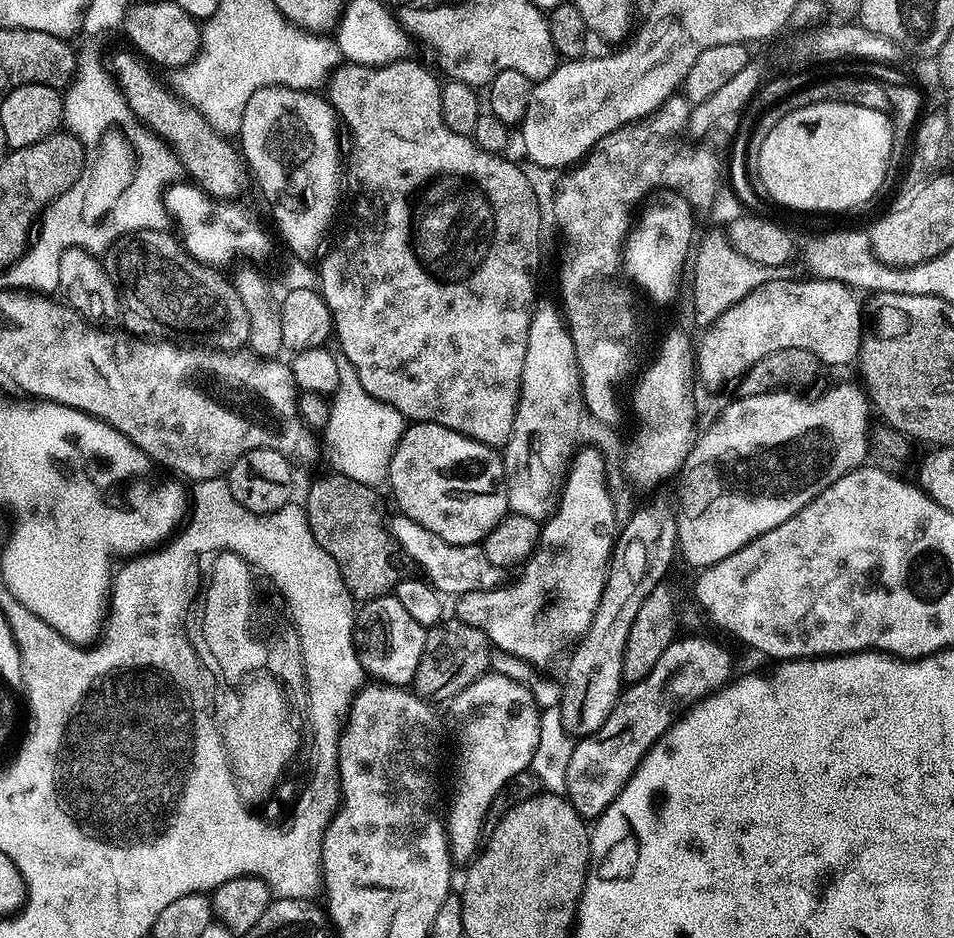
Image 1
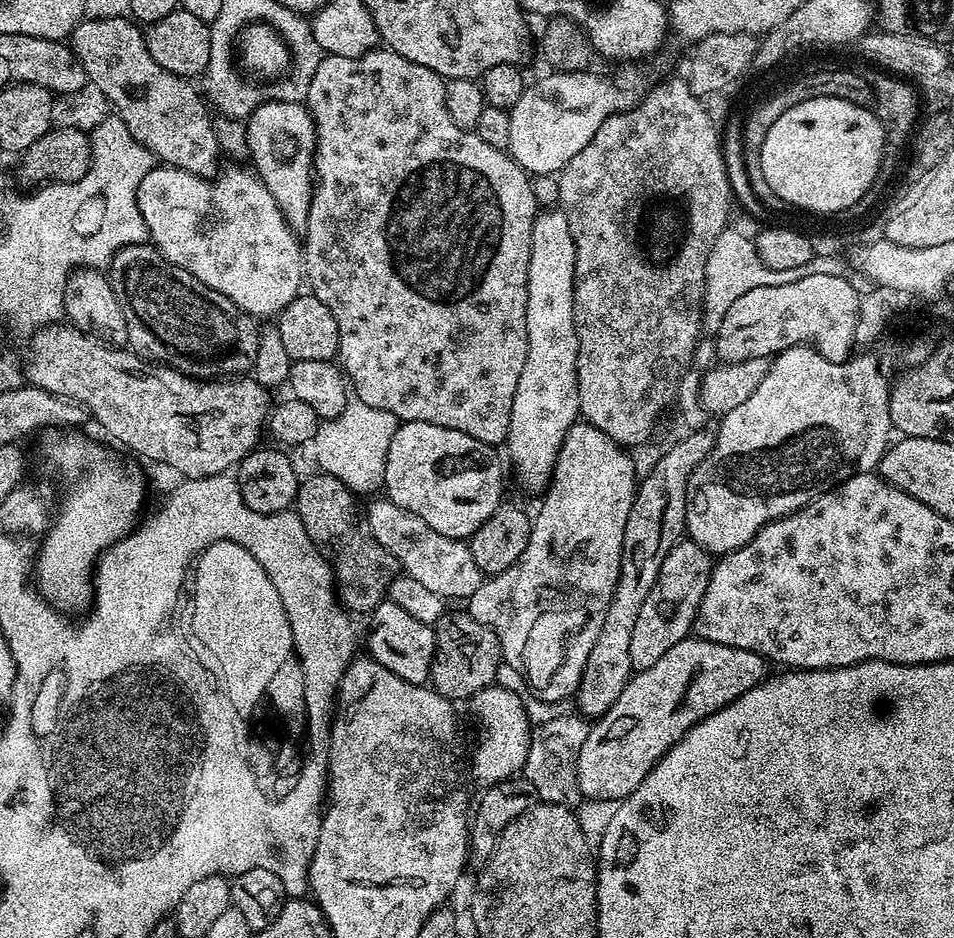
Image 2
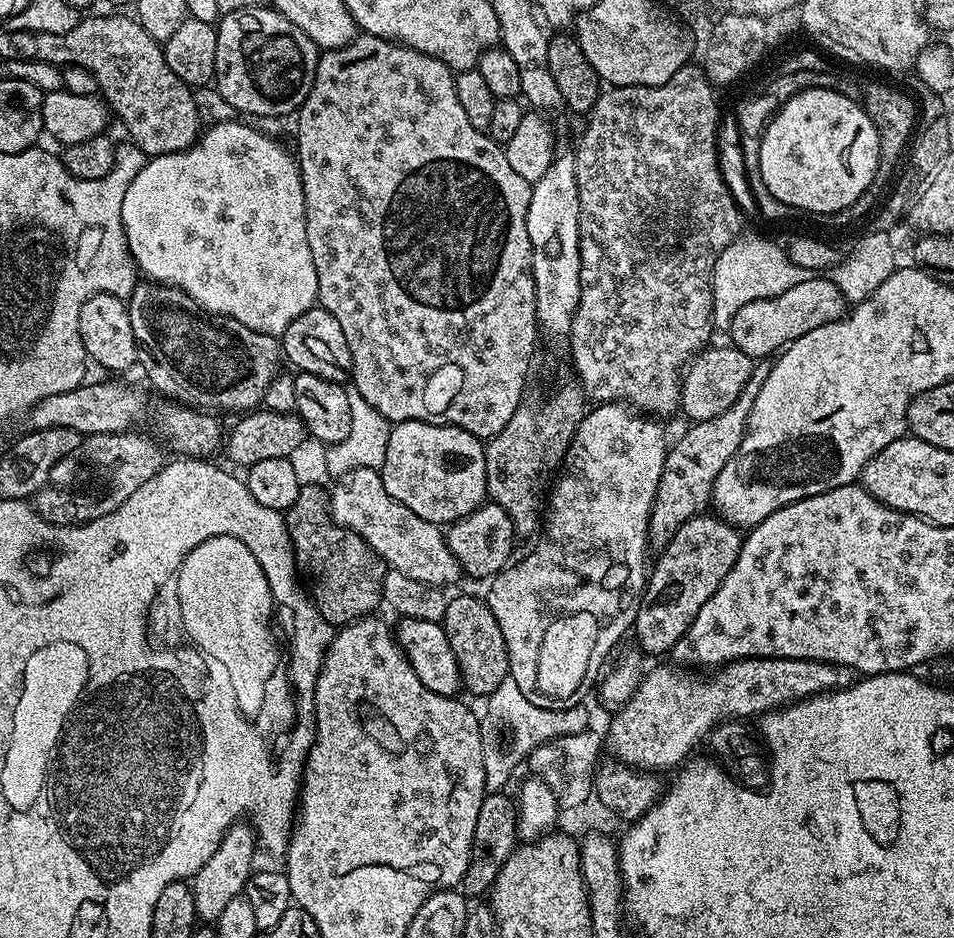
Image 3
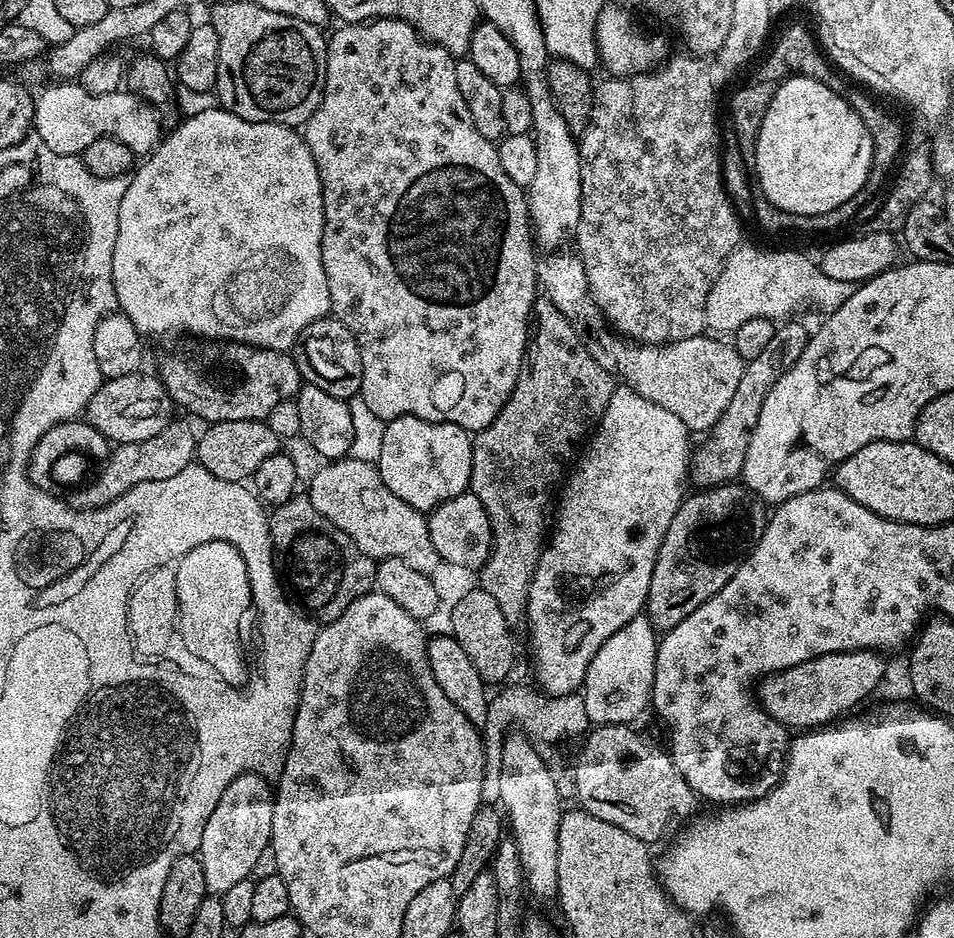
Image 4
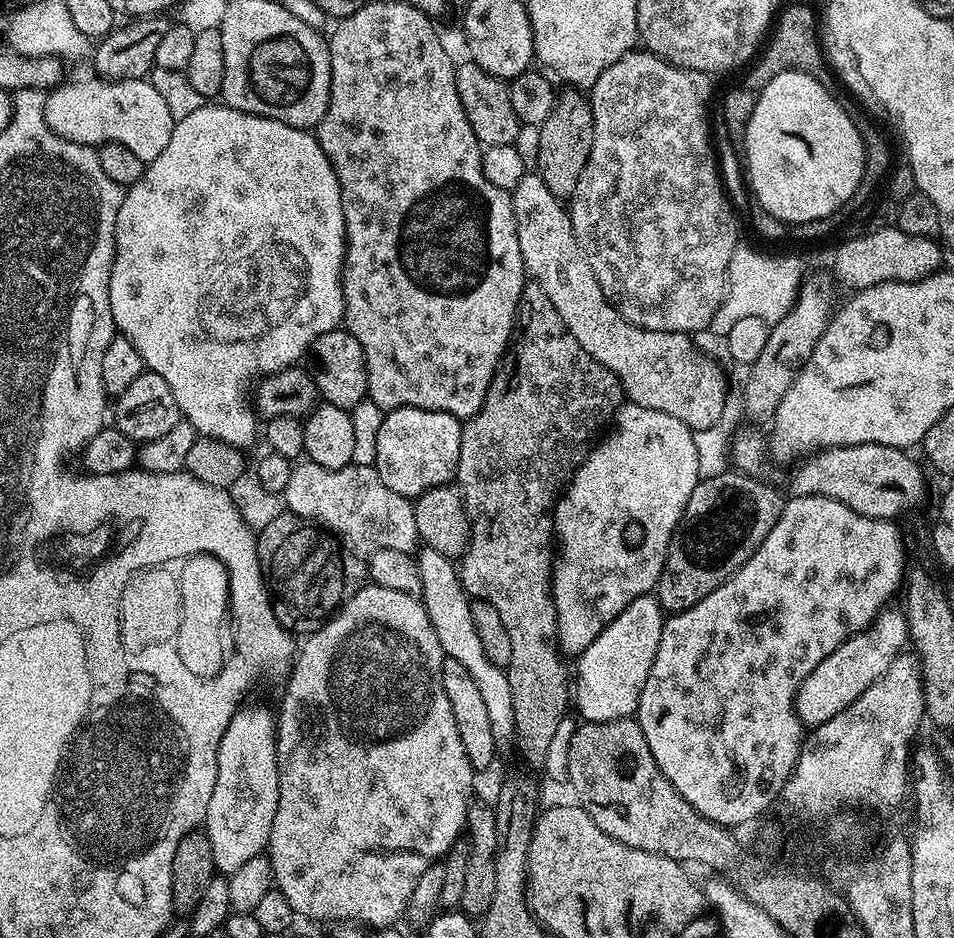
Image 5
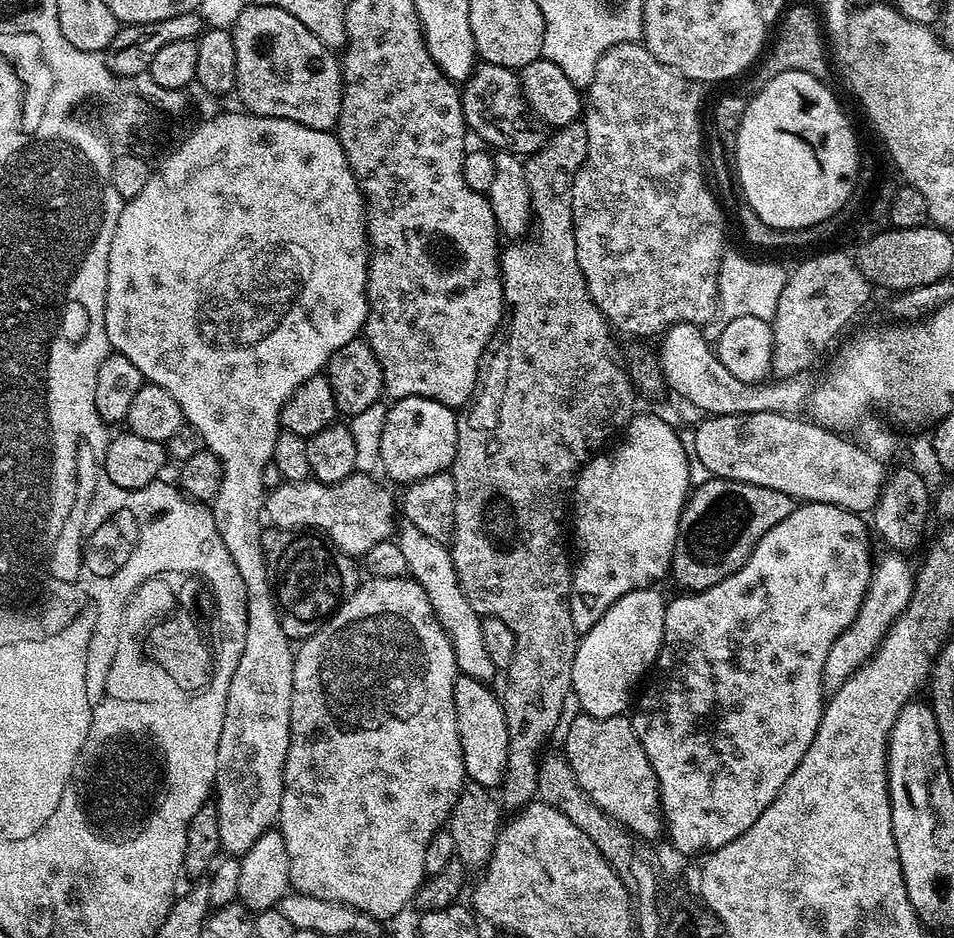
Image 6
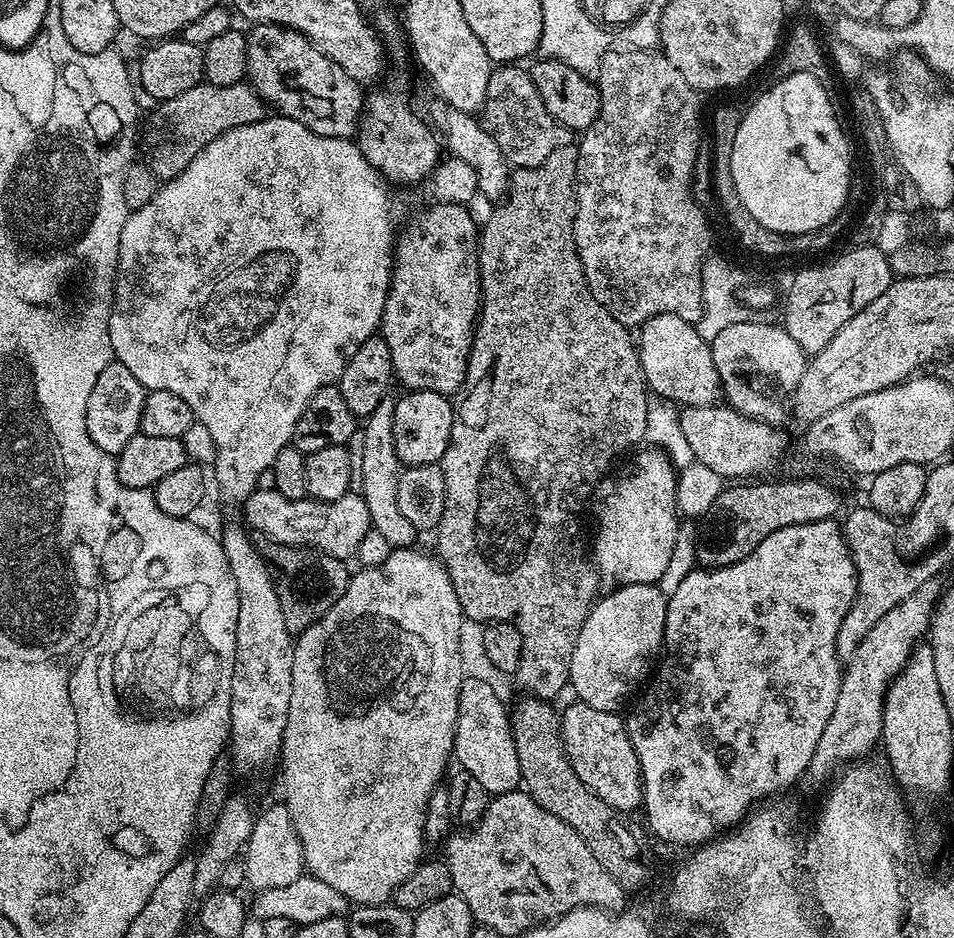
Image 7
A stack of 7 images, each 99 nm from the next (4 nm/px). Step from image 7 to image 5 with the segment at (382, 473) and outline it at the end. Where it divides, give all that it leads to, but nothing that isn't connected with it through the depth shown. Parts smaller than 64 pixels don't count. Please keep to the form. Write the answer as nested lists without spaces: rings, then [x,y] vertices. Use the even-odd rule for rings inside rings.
[[[423,547],[417,553],[419,577],[422,578],[422,592],[420,598],[424,601],[435,633],[438,634],[439,645],[442,646],[445,657],[462,662],[470,676],[477,683],[485,700],[486,710],[489,711],[490,726],[493,727],[494,740],[497,747],[504,748],[515,739],[514,730],[514,698],[510,688],[507,671],[486,657],[482,640],[475,629],[472,604],[467,592],[460,581],[457,565],[444,554],[436,550]]]

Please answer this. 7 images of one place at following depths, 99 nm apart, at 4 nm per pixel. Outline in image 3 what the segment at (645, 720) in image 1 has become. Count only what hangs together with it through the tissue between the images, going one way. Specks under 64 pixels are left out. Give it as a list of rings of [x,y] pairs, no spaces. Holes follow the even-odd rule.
[[[777,656],[732,660],[719,665],[713,676],[699,676],[696,673],[699,671],[684,666],[671,667],[656,668],[649,676],[647,673],[630,702],[618,709],[613,715],[616,717],[608,724],[607,751],[612,751],[621,765],[632,770],[660,774],[663,768],[675,769],[693,755],[692,747],[700,739],[701,743],[721,722],[775,712],[798,700],[846,688],[854,680],[852,669],[838,664]]]

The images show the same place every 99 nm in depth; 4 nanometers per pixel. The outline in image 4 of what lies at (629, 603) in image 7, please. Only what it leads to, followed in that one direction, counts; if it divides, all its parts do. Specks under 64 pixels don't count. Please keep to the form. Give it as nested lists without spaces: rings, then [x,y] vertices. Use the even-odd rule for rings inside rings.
[[[647,615],[634,617],[622,630],[610,634],[602,646],[598,646],[598,654],[590,662],[586,670],[586,678],[582,685],[582,699],[586,702],[586,711],[593,725],[622,724],[631,725],[649,707],[654,686],[654,670],[656,669],[656,646],[658,633],[648,621]]]

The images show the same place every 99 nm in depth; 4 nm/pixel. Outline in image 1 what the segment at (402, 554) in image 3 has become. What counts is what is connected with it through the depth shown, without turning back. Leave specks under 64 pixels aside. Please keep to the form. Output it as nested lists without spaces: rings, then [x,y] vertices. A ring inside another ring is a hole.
[[[396,514],[393,520],[391,517],[390,531],[405,557],[424,571],[421,572],[423,579],[445,597],[455,598],[467,592],[485,592],[505,583],[505,569],[494,566],[494,562],[486,558],[480,544],[451,544],[438,538],[438,534],[430,534],[426,526],[418,526],[418,522],[403,514]]]

